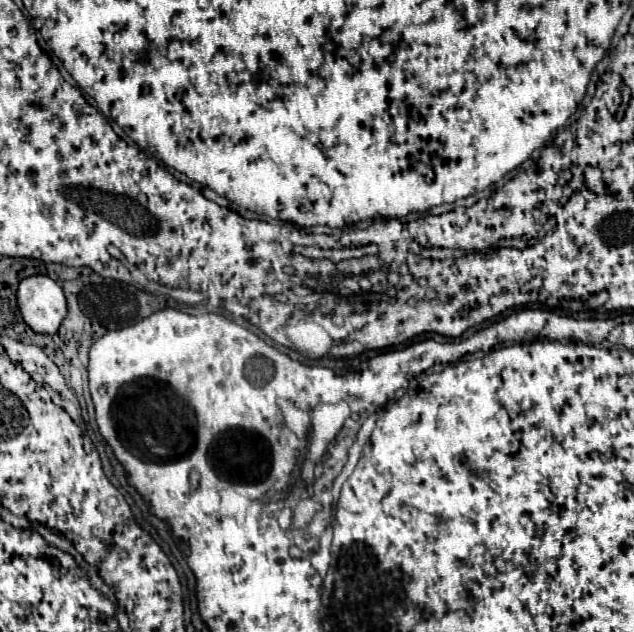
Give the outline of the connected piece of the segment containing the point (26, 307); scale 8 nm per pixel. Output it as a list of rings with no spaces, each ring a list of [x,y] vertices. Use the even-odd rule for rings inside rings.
[[[34,275],[20,281],[16,299],[24,321],[36,333],[54,335],[66,317],[66,299],[62,287],[48,275]]]

